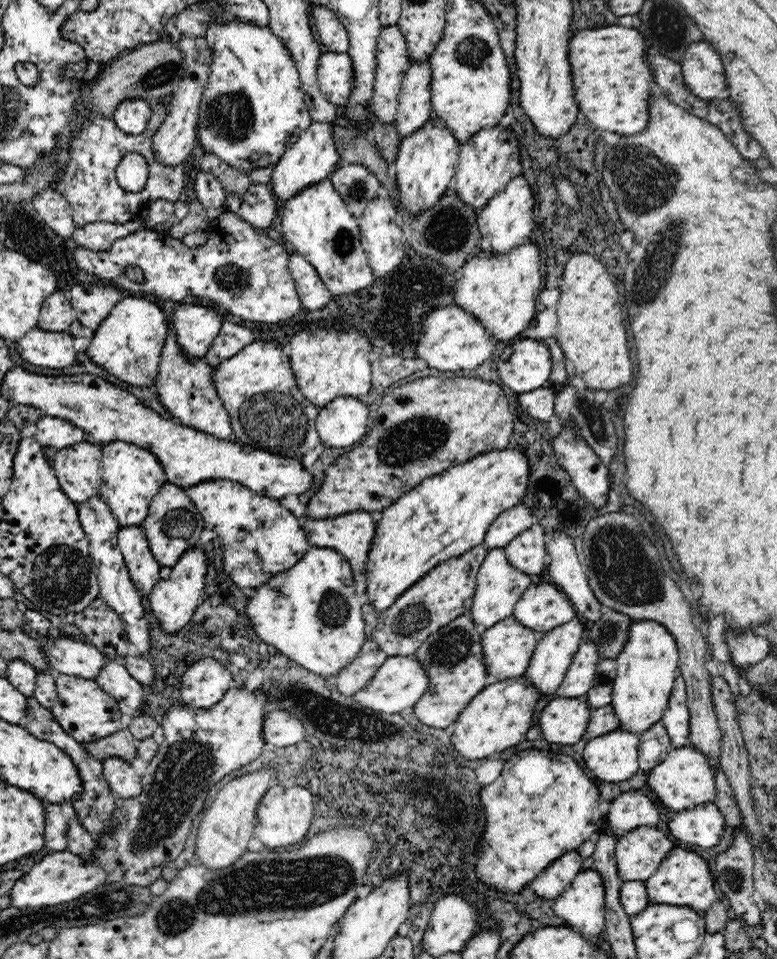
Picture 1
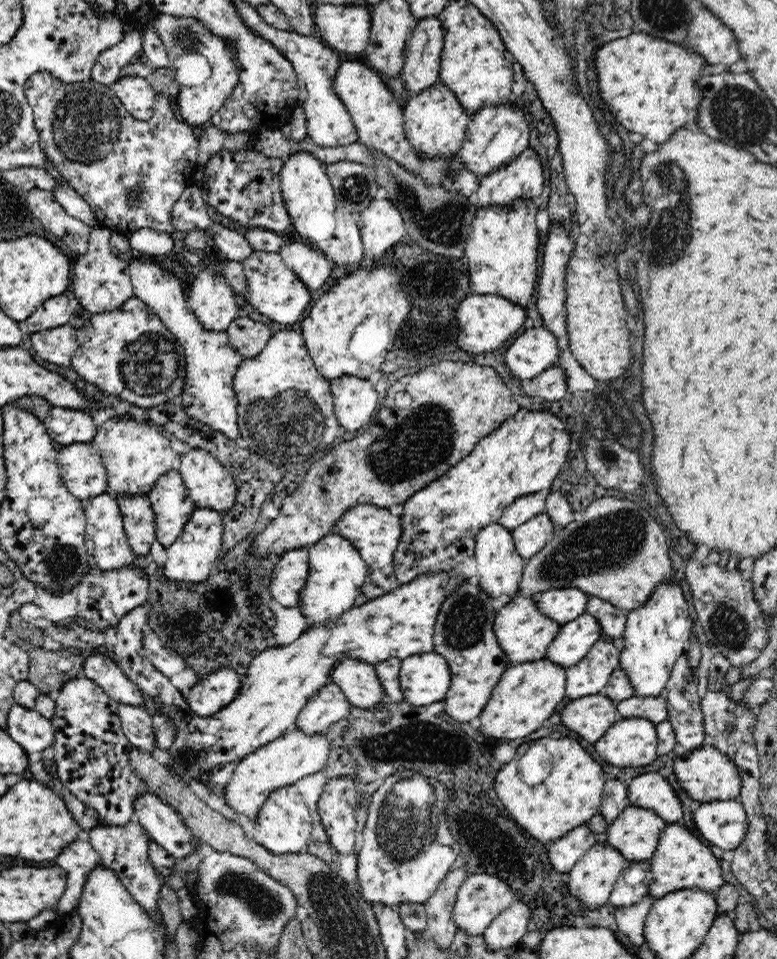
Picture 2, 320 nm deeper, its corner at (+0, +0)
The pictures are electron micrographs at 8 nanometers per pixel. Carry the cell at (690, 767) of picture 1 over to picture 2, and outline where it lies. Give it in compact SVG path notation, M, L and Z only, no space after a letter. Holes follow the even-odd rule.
M704 744L698 749L688 751L674 762L674 774L684 792L701 803L738 799L741 795L742 777L728 755L722 754L716 747Z

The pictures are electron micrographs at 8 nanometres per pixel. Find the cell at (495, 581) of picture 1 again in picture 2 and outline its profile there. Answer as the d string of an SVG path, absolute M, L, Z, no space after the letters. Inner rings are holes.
M499 521L488 523L479 530L473 556L477 562L476 576L479 577L480 586L493 599L498 598L500 594L518 592L518 582L520 582L520 574L522 574L525 559L516 550L511 531L504 528Z

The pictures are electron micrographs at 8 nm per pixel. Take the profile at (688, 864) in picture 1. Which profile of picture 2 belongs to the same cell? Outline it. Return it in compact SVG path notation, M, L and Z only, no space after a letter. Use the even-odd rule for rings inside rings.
M679 822L667 824L664 827L658 846L656 846L652 858L648 860L651 864L652 875L649 884L650 896L658 899L665 894L684 888L713 893L725 883L724 873L720 869L712 847L694 833Z

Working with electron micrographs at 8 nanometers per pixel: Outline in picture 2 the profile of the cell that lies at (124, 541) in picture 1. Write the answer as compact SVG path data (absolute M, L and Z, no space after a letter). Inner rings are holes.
M114 493L123 516L125 533L134 554L146 556L150 544L157 539L155 512L146 494Z

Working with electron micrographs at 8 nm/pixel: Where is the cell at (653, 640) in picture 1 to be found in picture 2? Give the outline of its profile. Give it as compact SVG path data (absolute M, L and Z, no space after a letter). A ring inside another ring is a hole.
M670 576L668 580L656 584L652 594L640 608L627 613L620 668L628 673L635 696L656 697L665 693L665 686L676 660L686 652L688 638L692 634L691 609L691 603L684 599L680 585Z

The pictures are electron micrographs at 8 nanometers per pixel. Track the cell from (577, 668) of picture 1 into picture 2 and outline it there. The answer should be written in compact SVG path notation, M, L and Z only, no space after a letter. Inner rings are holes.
M596 642L587 656L567 669L566 697L580 699L603 694L612 672L621 667L620 654L612 643Z

